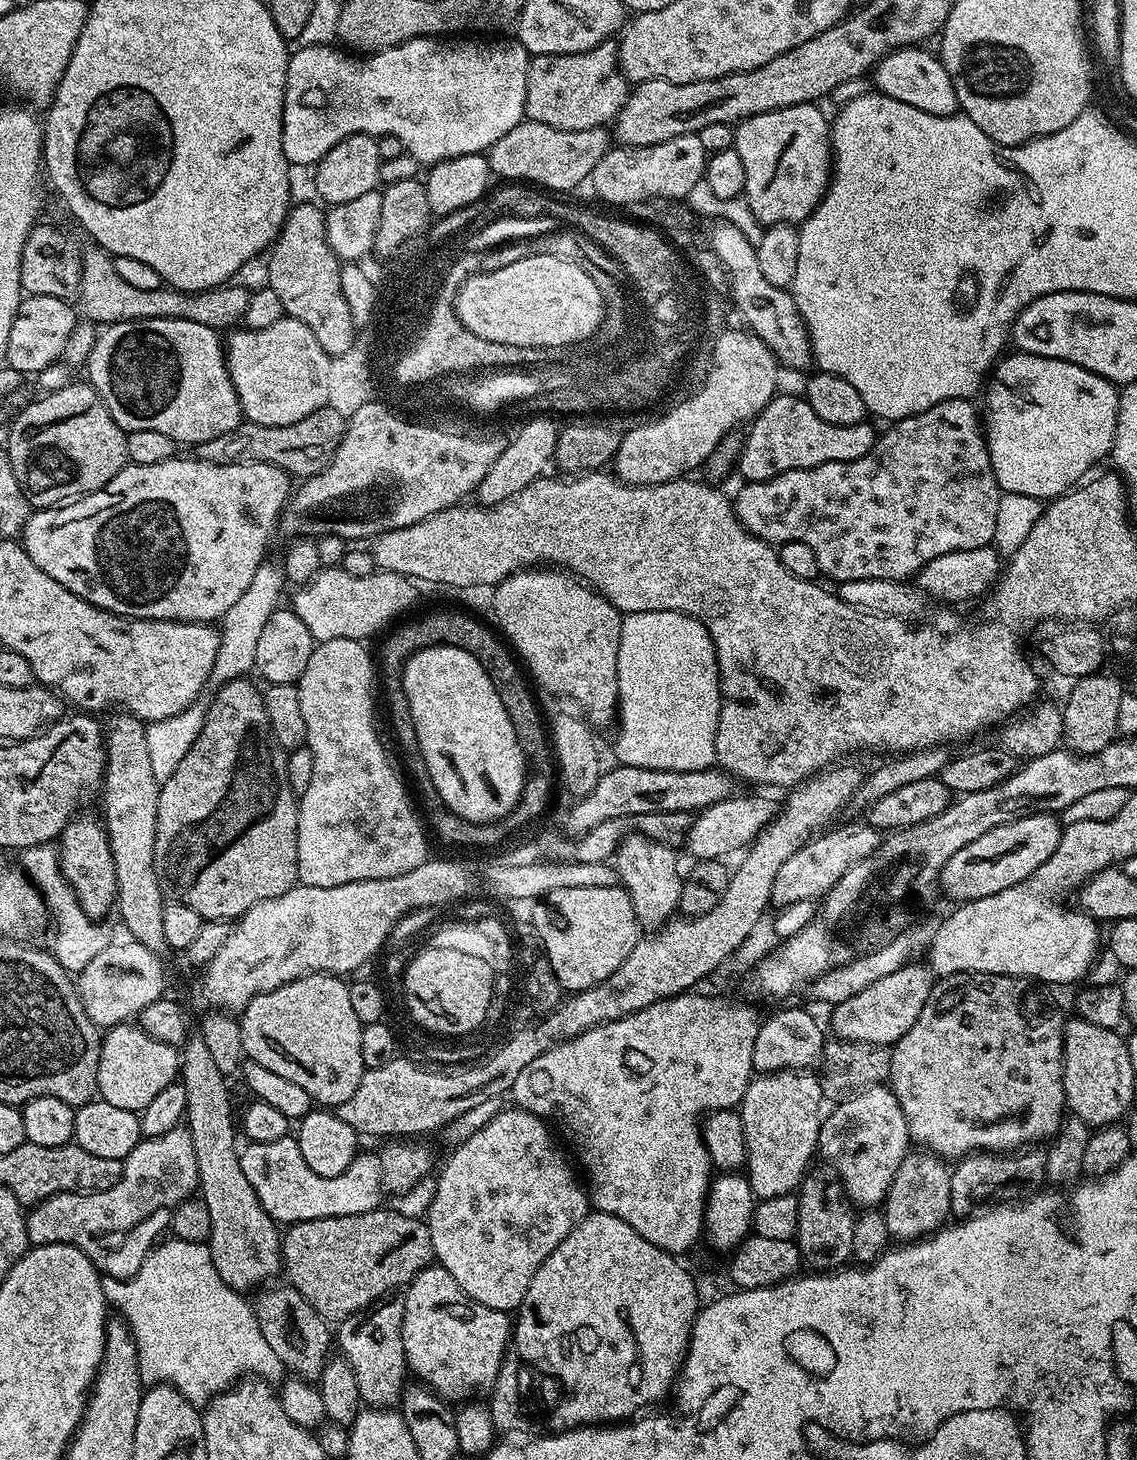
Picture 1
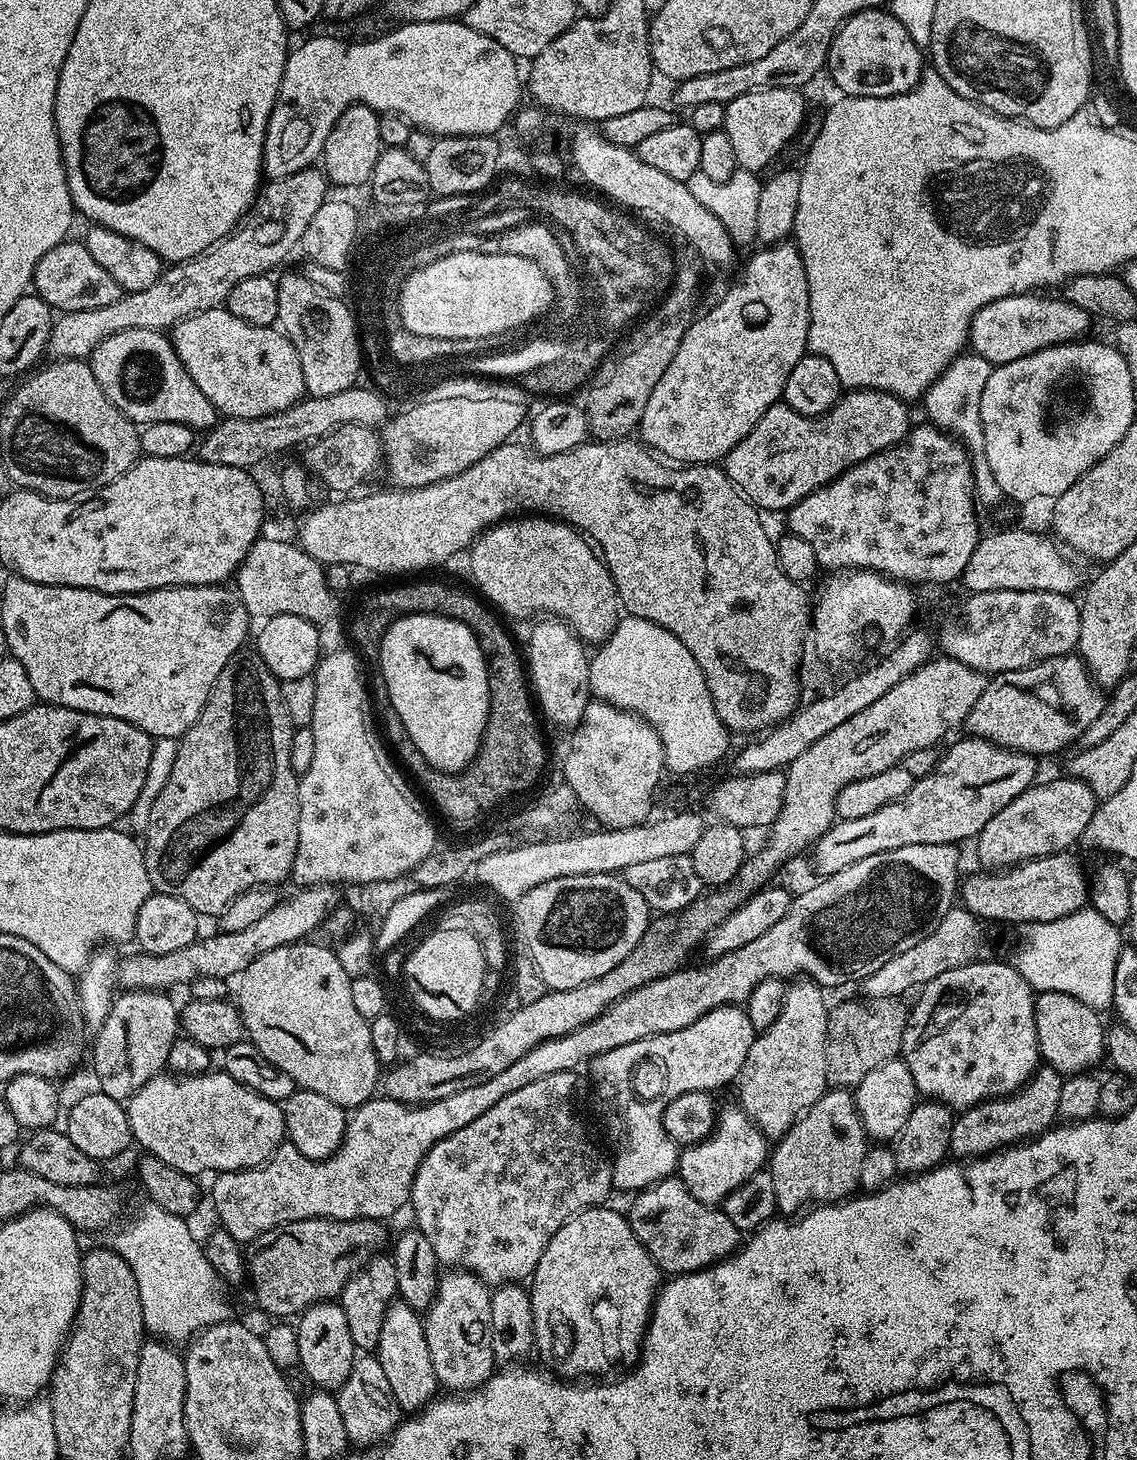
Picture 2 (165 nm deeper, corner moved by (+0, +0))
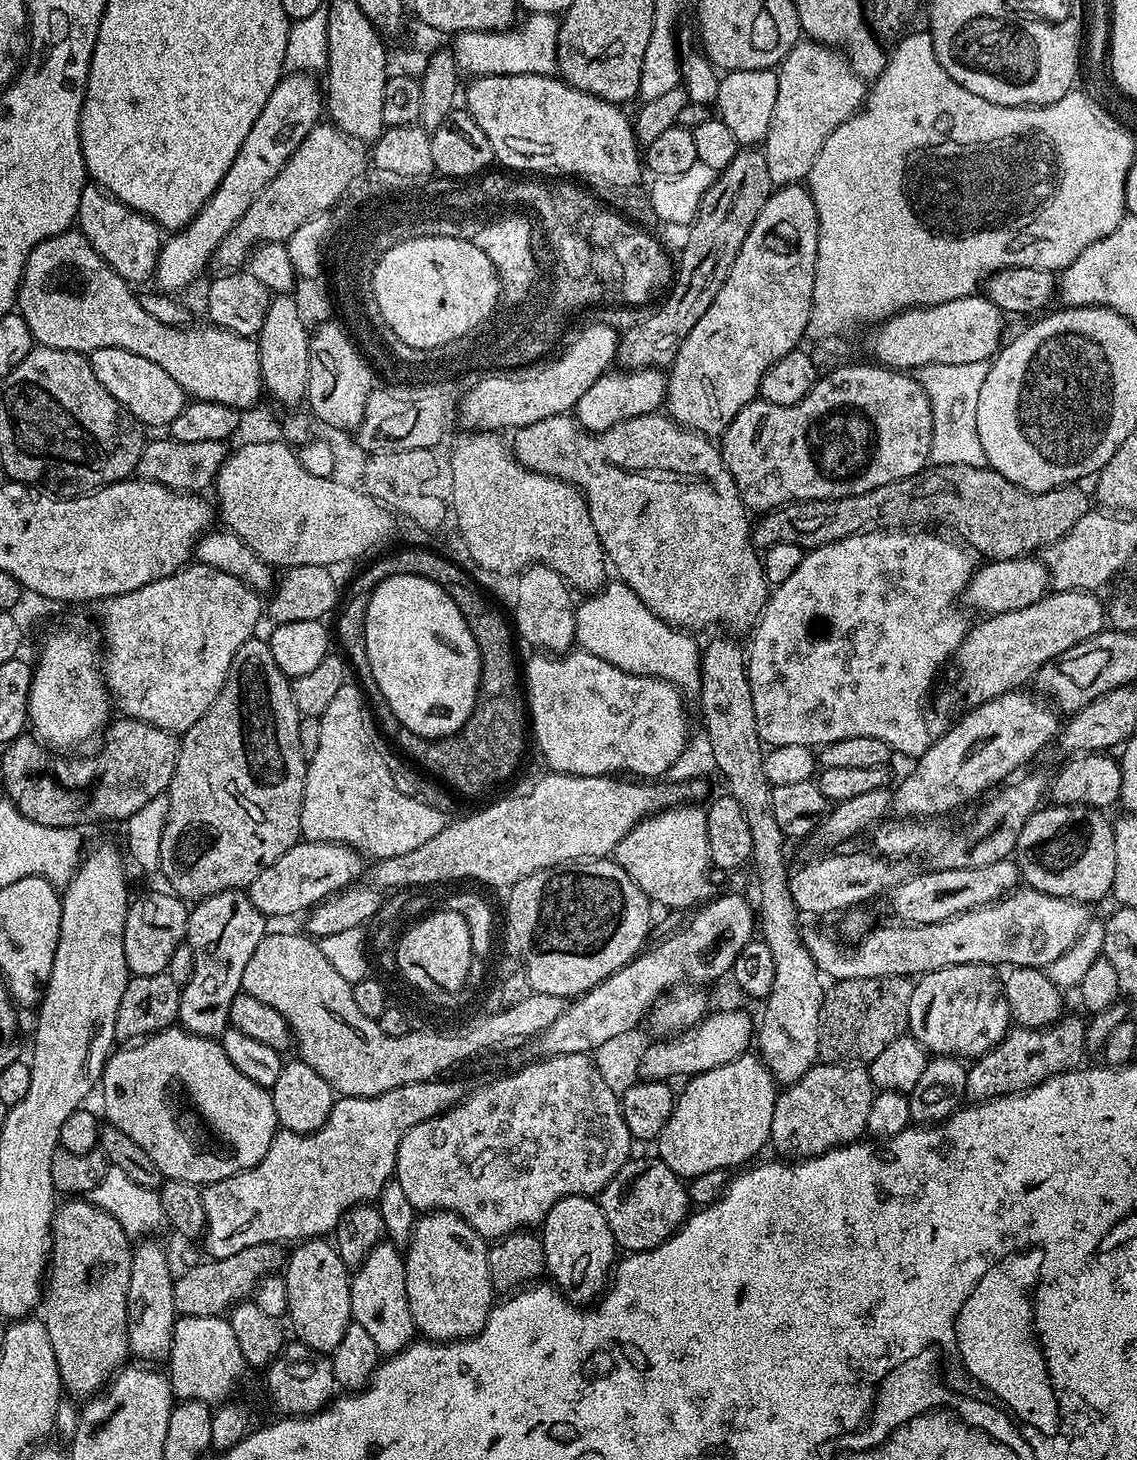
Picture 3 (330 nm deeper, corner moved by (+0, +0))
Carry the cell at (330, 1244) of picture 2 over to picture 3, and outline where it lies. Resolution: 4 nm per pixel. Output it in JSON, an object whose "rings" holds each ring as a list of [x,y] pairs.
{"rings":[[[263,1244],[262,1246],[250,1246],[246,1250],[238,1250],[238,1254],[230,1254],[230,1258],[205,1259],[205,1264],[196,1264],[188,1268],[184,1273],[173,1279],[174,1306],[180,1316],[224,1316],[233,1306],[242,1300],[249,1299],[260,1285],[263,1276],[273,1275],[281,1267],[282,1250],[280,1244]]]}

